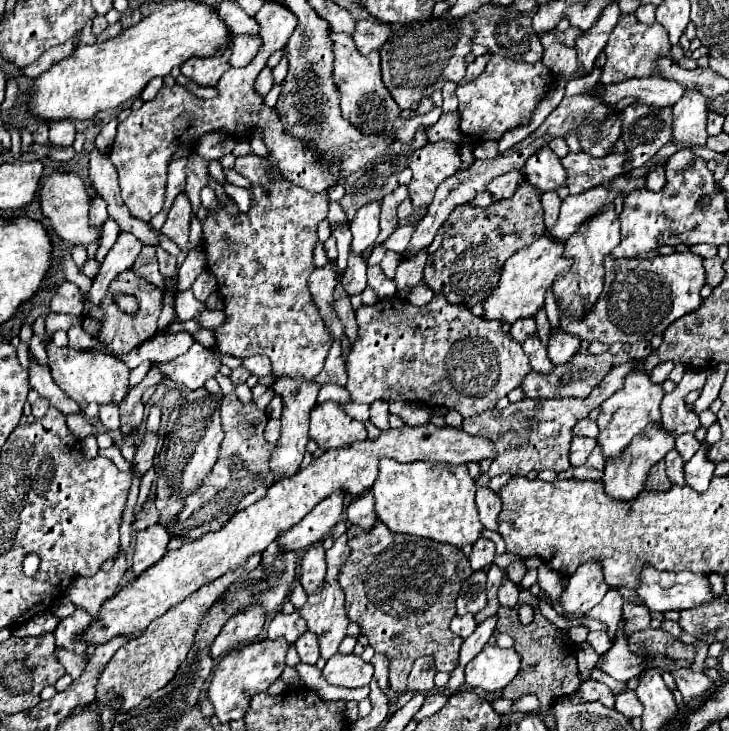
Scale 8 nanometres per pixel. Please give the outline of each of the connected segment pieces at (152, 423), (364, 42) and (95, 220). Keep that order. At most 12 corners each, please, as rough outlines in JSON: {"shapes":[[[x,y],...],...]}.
{"shapes":[[[156,402],[148,406],[146,428],[151,432],[159,430],[161,409]],[[358,20],[352,38],[360,54],[382,48],[390,24]],[[102,196],[90,206],[90,224],[102,228],[108,220]]]}

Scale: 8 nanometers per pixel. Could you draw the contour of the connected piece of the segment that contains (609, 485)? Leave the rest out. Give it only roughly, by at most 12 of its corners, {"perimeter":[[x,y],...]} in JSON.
{"perimeter":[[652,422],[602,476],[616,500],[644,490],[648,470],[672,448],[674,436]]}

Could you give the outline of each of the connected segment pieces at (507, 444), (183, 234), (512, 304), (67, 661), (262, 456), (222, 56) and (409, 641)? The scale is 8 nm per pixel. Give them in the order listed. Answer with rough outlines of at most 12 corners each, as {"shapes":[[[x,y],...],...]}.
{"shapes":[[[632,362],[584,400],[524,398],[464,420],[498,456],[500,474],[570,468],[572,428],[608,400]],[[178,194],[162,234],[180,248],[188,244],[192,204]],[[544,234],[512,254],[482,318],[536,316],[572,260]],[[56,646],[56,658],[74,680],[83,673],[89,659]],[[222,398],[226,438],[170,536],[198,540],[262,500],[268,416]],[[232,46],[192,58],[180,70],[200,86],[214,86],[230,68]],[[348,528],[348,618],[406,690],[458,666],[470,562],[456,546]]]}

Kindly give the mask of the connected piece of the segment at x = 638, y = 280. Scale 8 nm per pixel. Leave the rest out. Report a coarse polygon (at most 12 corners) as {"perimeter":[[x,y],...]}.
{"perimeter":[[608,256],[580,340],[634,344],[702,304],[702,258]]}

